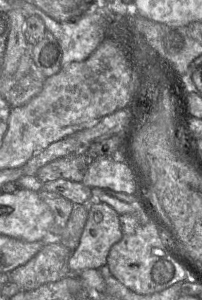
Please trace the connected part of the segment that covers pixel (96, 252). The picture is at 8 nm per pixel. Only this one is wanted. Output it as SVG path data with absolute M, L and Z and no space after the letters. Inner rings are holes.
M104 202L88 206L88 218L78 247L68 260L71 273L106 265L111 247L123 236L119 214Z

